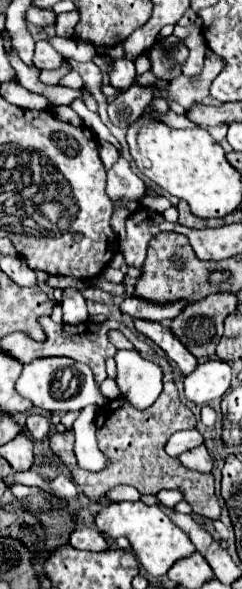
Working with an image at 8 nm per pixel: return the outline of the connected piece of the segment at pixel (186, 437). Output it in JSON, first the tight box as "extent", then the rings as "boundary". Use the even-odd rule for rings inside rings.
{"extent":[166,429,204,457],"boundary":[[[188,429],[188,431],[176,431],[170,441],[166,443],[166,453],[172,455],[172,457],[178,457],[180,453],[192,449],[192,447],[198,447],[202,445],[204,439],[202,435],[196,431],[196,429]]]}

